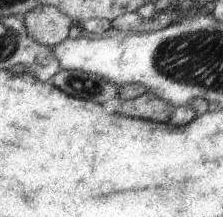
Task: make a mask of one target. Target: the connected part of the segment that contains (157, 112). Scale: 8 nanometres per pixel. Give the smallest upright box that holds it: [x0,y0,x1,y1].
[116,92,176,123]

